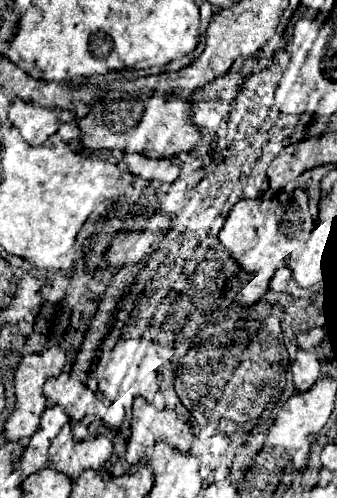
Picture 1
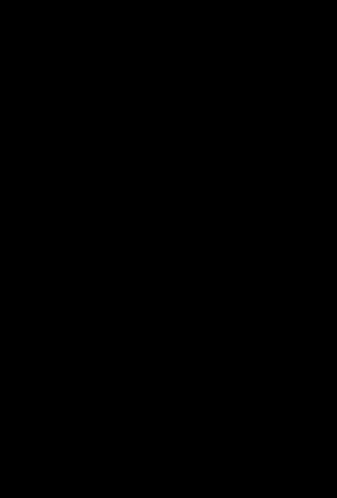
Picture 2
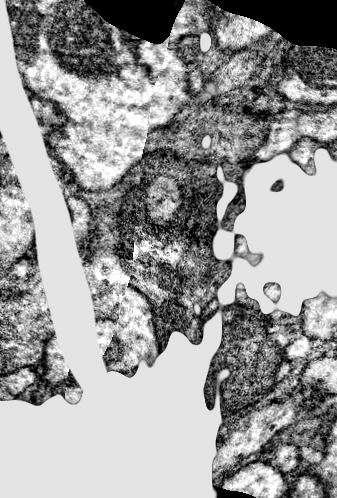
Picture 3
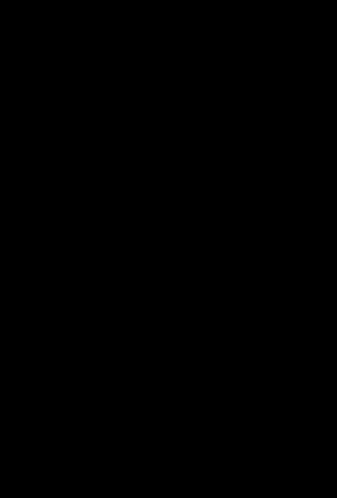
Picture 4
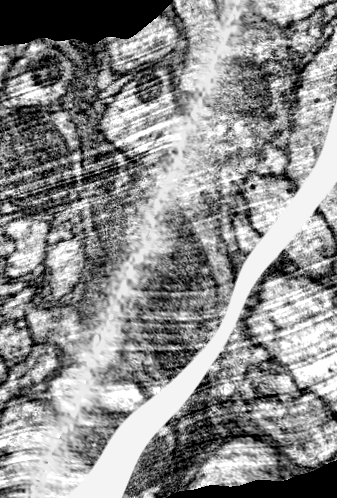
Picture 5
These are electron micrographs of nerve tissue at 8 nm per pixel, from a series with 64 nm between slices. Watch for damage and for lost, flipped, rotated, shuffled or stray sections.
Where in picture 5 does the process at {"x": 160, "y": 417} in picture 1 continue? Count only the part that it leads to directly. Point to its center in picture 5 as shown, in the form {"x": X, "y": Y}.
{"x": 30, "y": 236}

